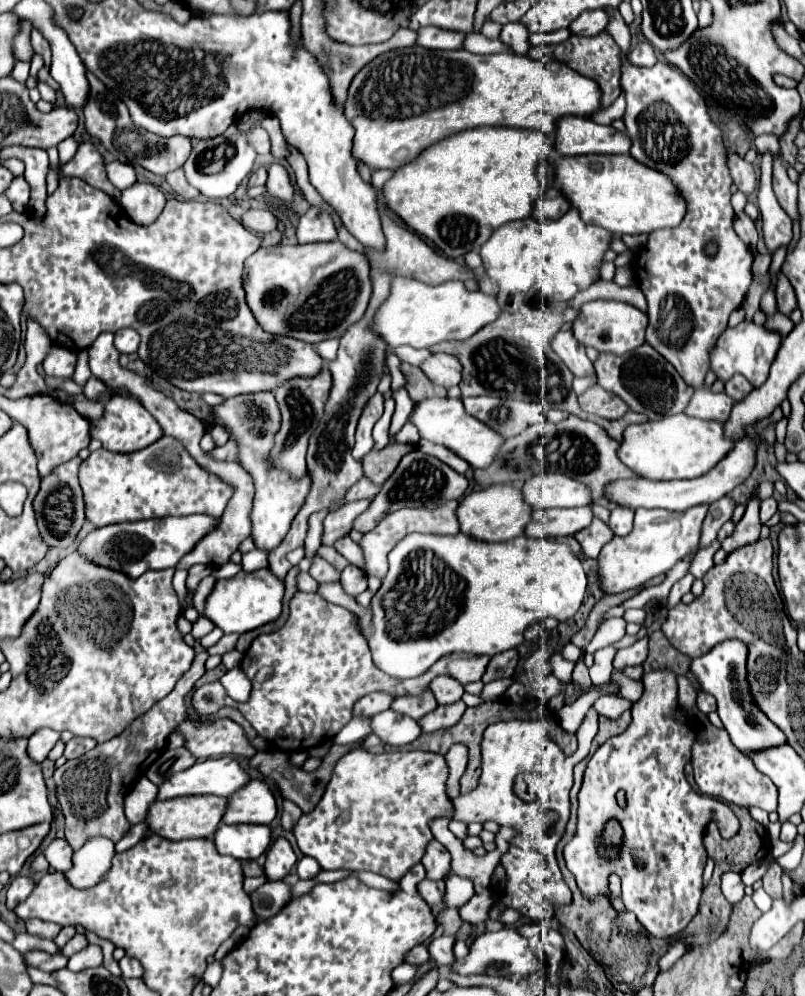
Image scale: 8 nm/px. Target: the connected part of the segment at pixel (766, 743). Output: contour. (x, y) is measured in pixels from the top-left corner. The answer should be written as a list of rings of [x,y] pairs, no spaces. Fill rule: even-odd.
[[[732,639],[732,641],[718,643],[710,653],[690,663],[690,673],[694,673],[702,691],[718,699],[718,715],[732,743],[740,751],[756,751],[756,749],[766,749],[772,745],[786,743],[784,733],[770,719],[766,719],[766,715],[752,701],[748,681],[746,681],[746,645],[742,641]]]

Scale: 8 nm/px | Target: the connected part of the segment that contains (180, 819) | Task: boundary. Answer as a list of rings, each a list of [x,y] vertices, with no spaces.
[[[190,795],[182,799],[168,799],[168,801],[154,801],[146,823],[152,833],[158,833],[166,839],[180,841],[180,839],[198,839],[198,837],[212,837],[214,831],[220,827],[222,815],[226,813],[226,799],[218,799],[216,795]]]

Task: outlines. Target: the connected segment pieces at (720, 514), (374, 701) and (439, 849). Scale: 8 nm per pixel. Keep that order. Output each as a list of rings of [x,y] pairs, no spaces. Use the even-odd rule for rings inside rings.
[[[722,497],[720,501],[714,501],[708,507],[706,519],[702,523],[702,533],[700,533],[700,549],[710,547],[710,543],[716,539],[718,529],[730,519],[732,511],[734,511],[734,501],[730,497]]]
[[[376,691],[376,693],[370,693],[362,699],[362,703],[356,703],[354,705],[354,715],[376,715],[384,709],[388,709],[392,703],[392,697],[386,695],[384,691]]]
[[[432,841],[422,859],[422,865],[426,869],[426,879],[432,879],[432,881],[444,879],[450,873],[450,861],[452,861],[452,857],[450,857],[448,849],[442,843]]]

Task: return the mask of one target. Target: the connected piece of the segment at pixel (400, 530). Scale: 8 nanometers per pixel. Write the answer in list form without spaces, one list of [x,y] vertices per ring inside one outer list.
[[[450,501],[434,511],[430,509],[400,509],[390,513],[388,517],[384,517],[370,533],[364,535],[364,539],[360,541],[360,547],[364,551],[366,557],[366,571],[368,575],[376,575],[376,577],[384,577],[388,571],[388,553],[394,549],[394,545],[408,533],[434,533],[434,535],[456,535],[460,531],[458,527],[458,517],[456,517],[456,509],[458,509],[458,501]]]

